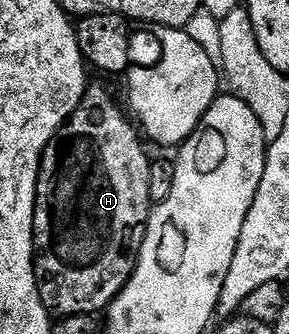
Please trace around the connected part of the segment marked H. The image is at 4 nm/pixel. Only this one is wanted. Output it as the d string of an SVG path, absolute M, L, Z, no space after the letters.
M89 86L78 109L44 150L44 160L40 162L34 217L36 284L42 305L46 305L48 312L56 317L107 312L109 305L130 281L144 244L148 217L154 206L150 197L153 160L148 159L145 140L137 124L121 107L106 88Z

